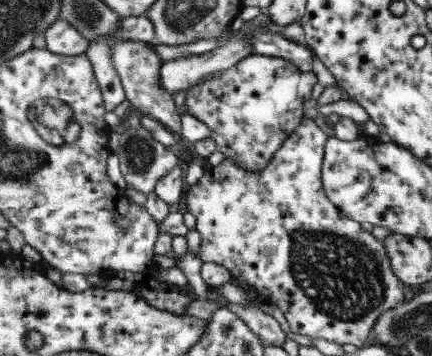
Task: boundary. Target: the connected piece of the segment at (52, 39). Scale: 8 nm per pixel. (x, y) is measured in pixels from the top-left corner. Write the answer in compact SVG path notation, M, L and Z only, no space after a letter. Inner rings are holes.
M58 19L44 33L52 53L75 56L86 54L89 39L72 22Z

